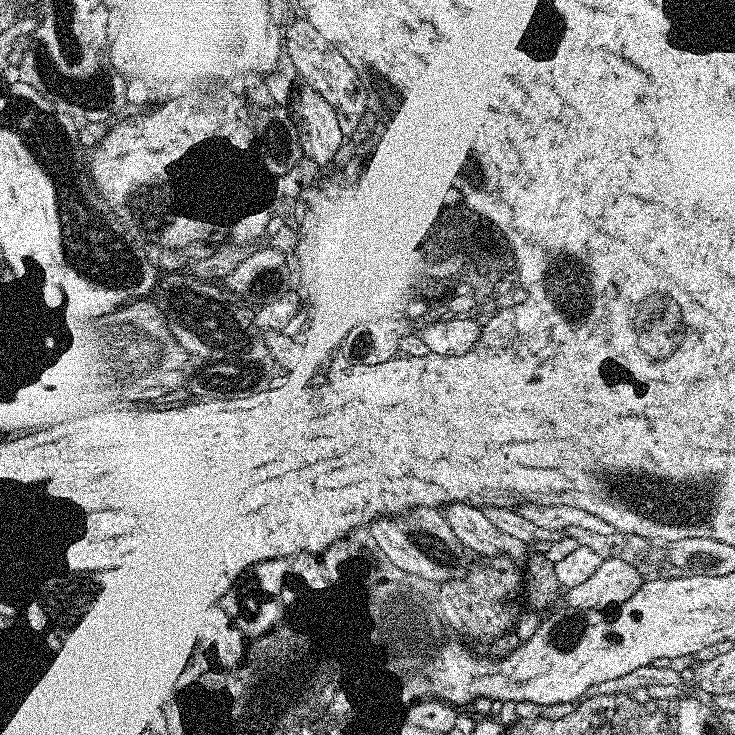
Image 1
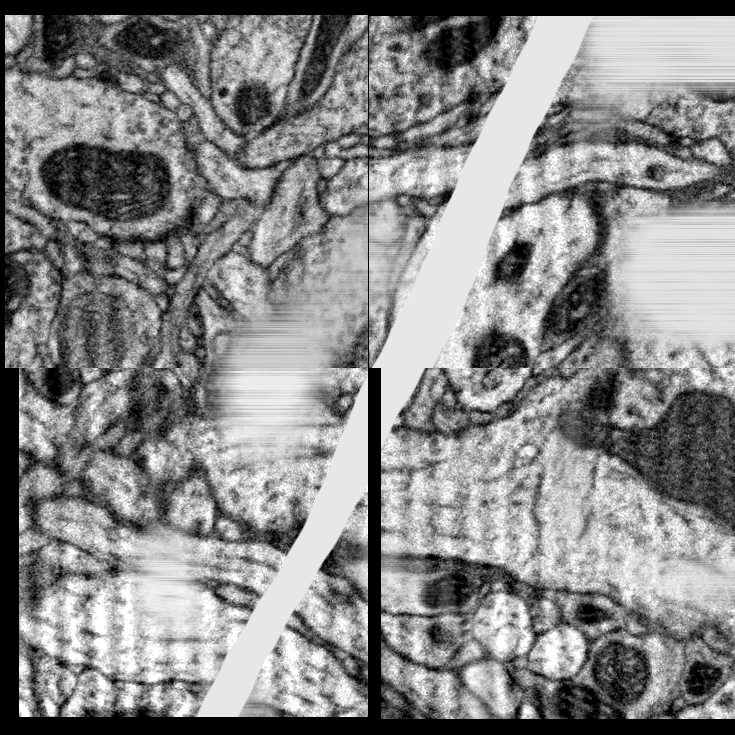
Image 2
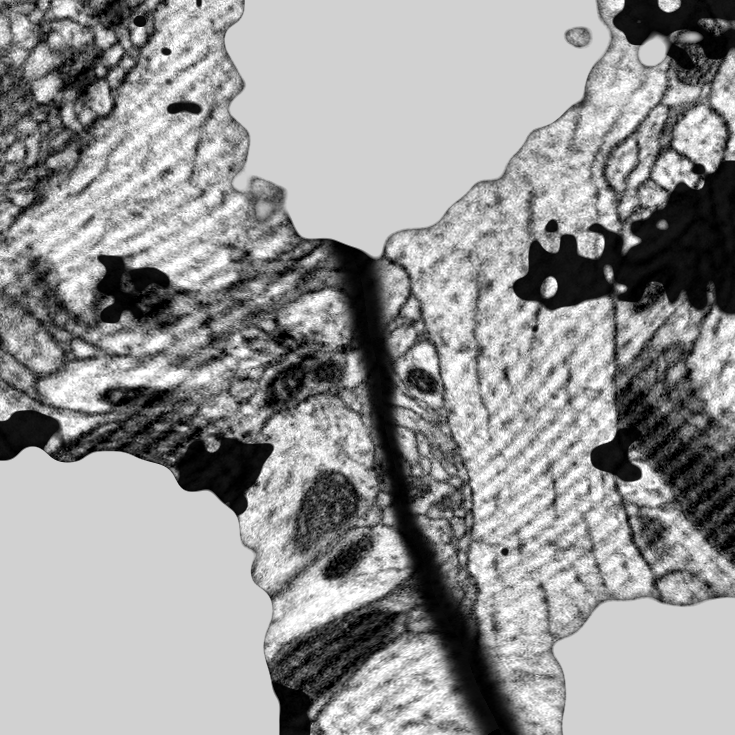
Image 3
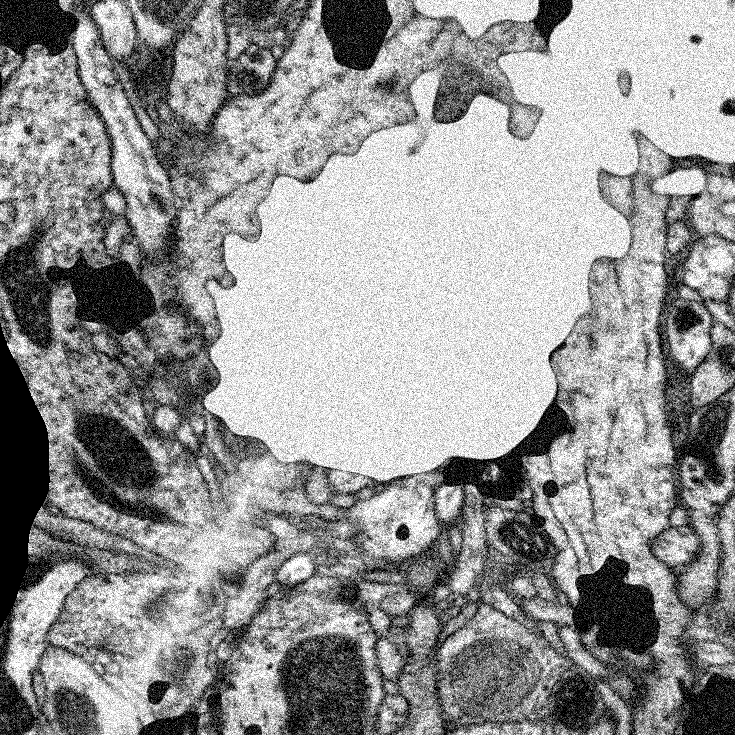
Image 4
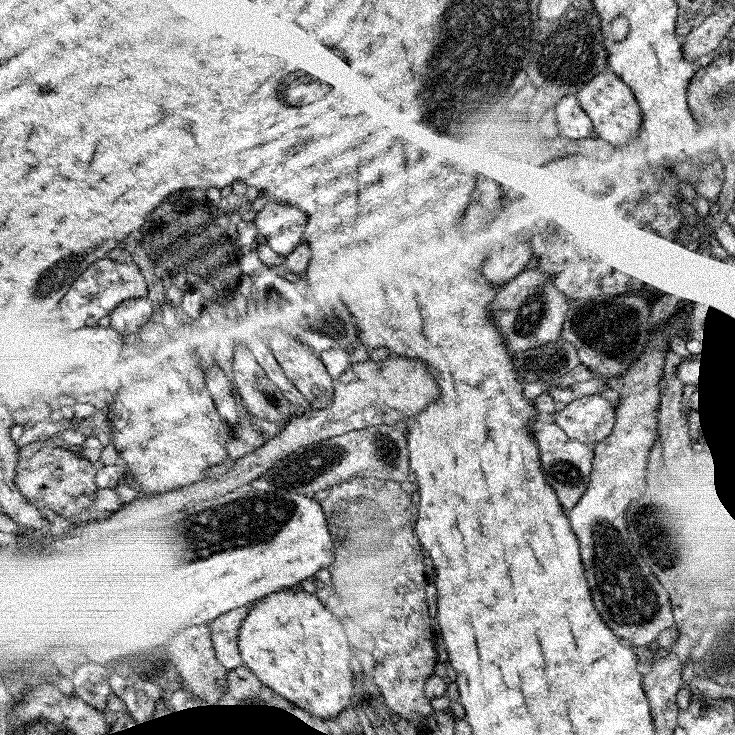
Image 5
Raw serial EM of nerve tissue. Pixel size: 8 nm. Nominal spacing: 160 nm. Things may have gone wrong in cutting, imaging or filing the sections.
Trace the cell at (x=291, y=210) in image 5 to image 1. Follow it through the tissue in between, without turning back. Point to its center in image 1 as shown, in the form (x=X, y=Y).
(x=453, y=338)

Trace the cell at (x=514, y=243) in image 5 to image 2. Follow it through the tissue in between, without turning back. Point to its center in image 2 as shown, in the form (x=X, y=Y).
(x=487, y=678)

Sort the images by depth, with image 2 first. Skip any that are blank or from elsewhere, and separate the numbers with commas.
2, 4, 3, 1, 5

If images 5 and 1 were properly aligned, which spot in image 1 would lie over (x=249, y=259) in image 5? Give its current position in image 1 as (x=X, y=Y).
(x=434, y=315)

